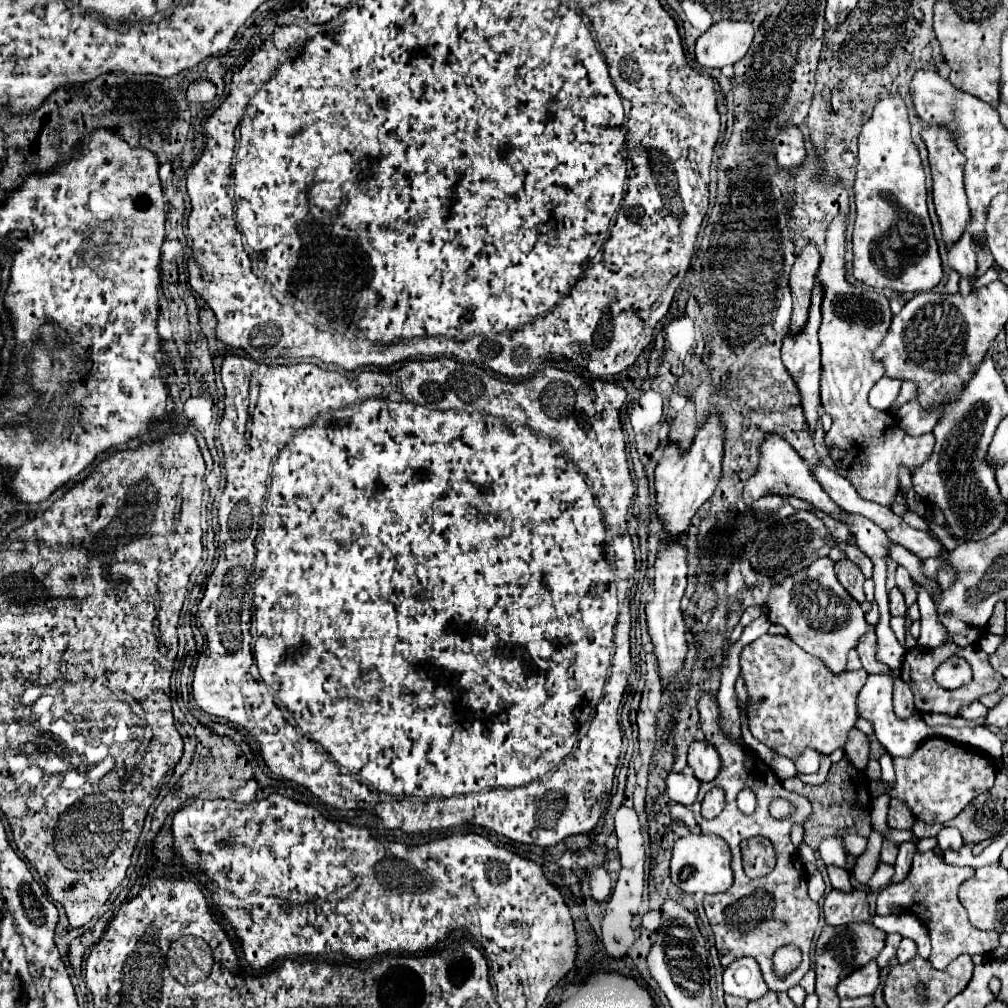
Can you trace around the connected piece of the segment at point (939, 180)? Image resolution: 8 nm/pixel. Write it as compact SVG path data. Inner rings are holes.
M930 126L930 128L922 130L922 138L926 142L930 168L932 168L932 180L934 180L932 194L934 194L934 208L936 208L940 228L942 228L942 240L950 248L966 232L966 224L970 218L970 206L968 206L968 198L966 198L966 190L964 190L964 164L966 164L966 160L964 160L964 154L956 148L948 130L938 128L938 126Z

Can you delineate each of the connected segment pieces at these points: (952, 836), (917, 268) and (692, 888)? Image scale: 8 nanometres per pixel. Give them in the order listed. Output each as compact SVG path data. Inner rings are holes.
M950 826L942 828L936 838L938 838L938 844L940 844L942 850L956 850L956 848L960 848L960 844L962 844L960 832L958 832L956 828L950 828Z
M884 98L876 104L872 118L864 124L858 140L858 168L854 178L854 276L868 286L894 292L926 292L942 280L938 246L926 208L926 184L922 160L910 136L910 122L902 98Z
M686 836L676 840L674 844L674 854L672 854L672 862L670 862L670 870L672 870L672 882L686 894L718 894L718 892L726 892L732 886L732 866L730 866L732 854L728 844L724 844L724 840L720 840L720 836Z

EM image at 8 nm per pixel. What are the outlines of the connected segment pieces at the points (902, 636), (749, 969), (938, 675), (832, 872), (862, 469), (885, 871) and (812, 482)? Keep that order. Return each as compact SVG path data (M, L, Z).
M904 616L902 618L892 618L890 624L892 624L892 630L896 632L898 642L902 644L902 648L906 648L906 618Z
M746 956L724 968L724 992L746 1000L758 1000L764 996L768 992L768 984L762 978L758 962Z
M952 656L948 658L946 662L942 662L938 666L938 670L934 672L934 680L946 688L946 690L956 690L956 688L962 688L966 684L972 682L972 670L970 670L970 664L964 660L964 658L958 658L958 656Z
M828 866L828 876L830 876L830 882L832 882L832 886L834 886L834 888L844 890L844 892L850 892L850 890L852 890L850 876L848 876L848 870L846 870L846 868Z
M836 218L828 228L826 246L818 270L818 284L824 284L820 348L822 348L822 380L820 396L822 408L832 418L832 428L826 432L828 450L838 448L844 452L836 472L852 482L856 492L870 502L892 506L900 490L898 468L916 470L934 448L934 436L908 436L896 424L890 412L876 410L868 402L868 392L884 376L880 360L872 360L872 350L880 346L880 340L888 334L892 312L890 300L866 286L854 286L846 280L846 218Z
M880 862L880 866L876 868L874 876L872 876L870 882L868 882L870 890L880 890L880 888L888 886L890 880L892 880L892 876L894 876L894 866L892 866L892 864L884 864L884 862Z
M768 436L762 442L762 456L760 456L760 468L758 472L746 482L744 486L744 494L742 500L746 504L746 508L750 508L750 504L754 504L754 500L766 496L766 494L780 494L780 496L796 496L798 500L808 500L810 504L814 504L814 508L824 510L826 514L832 516L842 516L844 510L828 496L828 492L822 488L822 484L816 480L814 472L810 470L810 466L796 454L796 450L780 436Z

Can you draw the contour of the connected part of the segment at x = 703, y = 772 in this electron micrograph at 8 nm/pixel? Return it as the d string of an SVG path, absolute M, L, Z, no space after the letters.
M706 740L692 742L688 750L688 766L700 782L710 782L720 772L720 754Z

